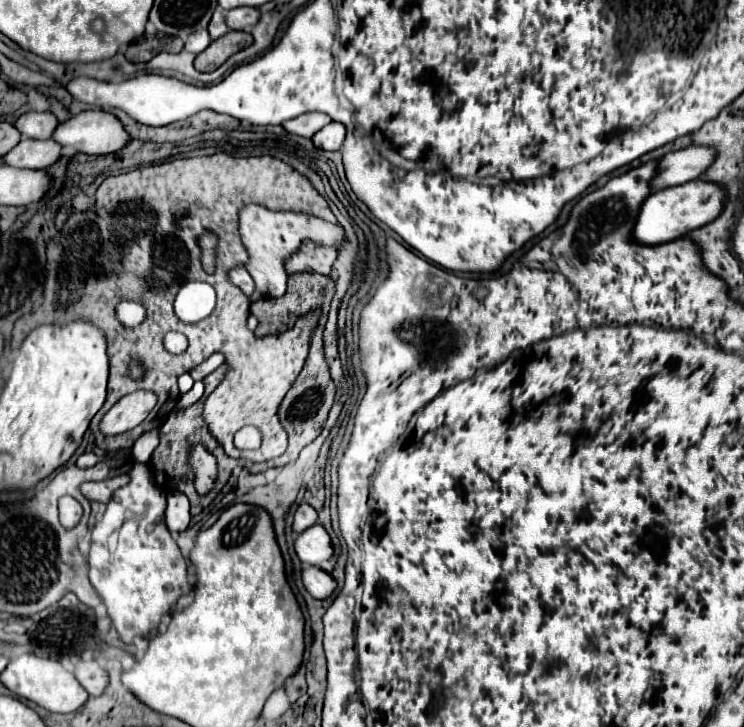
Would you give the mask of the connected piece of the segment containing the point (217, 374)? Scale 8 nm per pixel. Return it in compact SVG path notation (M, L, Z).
M222 365L222 367L218 367L214 373L210 373L210 375L204 377L204 383L206 383L206 395L208 395L212 389L216 389L216 385L226 377L226 373L228 373L228 365Z

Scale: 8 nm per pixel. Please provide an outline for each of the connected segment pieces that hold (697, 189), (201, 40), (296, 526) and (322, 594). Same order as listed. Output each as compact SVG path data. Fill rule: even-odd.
M690 181L678 187L662 189L646 197L640 207L636 225L632 229L632 241L638 245L662 245L666 241L676 241L686 233L714 221L724 205L724 191L706 181Z
M202 29L202 31L196 31L196 33L192 33L190 37L188 37L188 41L186 41L186 45L184 45L184 49L186 51L190 51L190 53L200 53L200 51L204 51L208 45L210 45L210 35L208 35L208 31L206 29Z
M300 503L298 509L296 509L296 513L294 513L292 531L294 531L294 533L302 533L304 529L312 527L312 525L316 523L316 519L318 519L318 515L316 515L314 507L308 505L308 503Z
M304 567L302 569L302 583L314 599L326 599L336 589L336 581L332 579L332 575L322 571L320 567Z

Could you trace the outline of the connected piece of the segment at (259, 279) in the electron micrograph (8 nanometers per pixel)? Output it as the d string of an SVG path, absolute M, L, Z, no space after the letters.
M248 205L242 209L240 235L250 255L246 269L256 283L256 291L264 293L264 297L282 297L286 293L288 277L284 271L284 261L300 247L304 239L312 239L320 245L334 245L334 243L340 245L344 241L344 229L340 225L332 225L318 217L292 213L292 211L270 211L260 205Z

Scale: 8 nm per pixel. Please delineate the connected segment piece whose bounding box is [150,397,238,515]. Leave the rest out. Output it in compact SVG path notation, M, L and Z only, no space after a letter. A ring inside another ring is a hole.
M204 397L200 401L196 401L194 405L186 407L186 409L180 409L180 411L174 411L168 415L168 419L164 421L164 425L160 427L160 445L154 449L152 453L152 459L150 459L150 467L154 469L154 477L156 477L156 483L158 487L164 491L164 493L170 493L170 491L182 491L188 499L190 499L190 505L192 505L192 515L198 515L206 505L212 503L214 495L206 495L206 497L200 497L194 489L194 475L188 467L188 447L192 443L202 443L210 453L216 455L218 459L218 467L220 467L220 475L218 475L218 483L216 483L216 491L220 491L230 475L232 475L232 469L238 465L236 459L232 457L226 457L224 453L220 453L220 445L216 439L212 439L212 435L208 433L204 421L202 421L202 405L204 405Z

